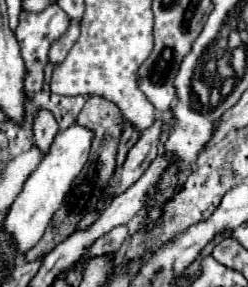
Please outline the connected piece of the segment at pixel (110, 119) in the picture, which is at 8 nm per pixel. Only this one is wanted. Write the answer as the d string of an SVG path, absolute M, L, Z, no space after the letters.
M91 95L89 101L85 103L83 111L79 113L77 121L85 127L89 127L91 131L95 131L95 137L93 137L93 145L91 145L91 153L89 153L89 159L83 167L83 171L77 175L77 179L73 181L67 197L63 199L61 207L55 211L53 219L49 221L49 227L45 229L43 237L25 253L27 261L33 261L41 255L47 255L51 249L55 249L55 245L59 245L63 239L67 239L79 225L79 221L97 209L99 205L99 197L103 195L103 185L107 185L107 181L111 181L111 173L115 173L115 153L117 153L117 147L119 147L119 137L123 133L123 125L125 125L125 119L123 119L123 113L119 113L119 107L113 103L113 101L107 101L105 97L99 97L99 95Z

